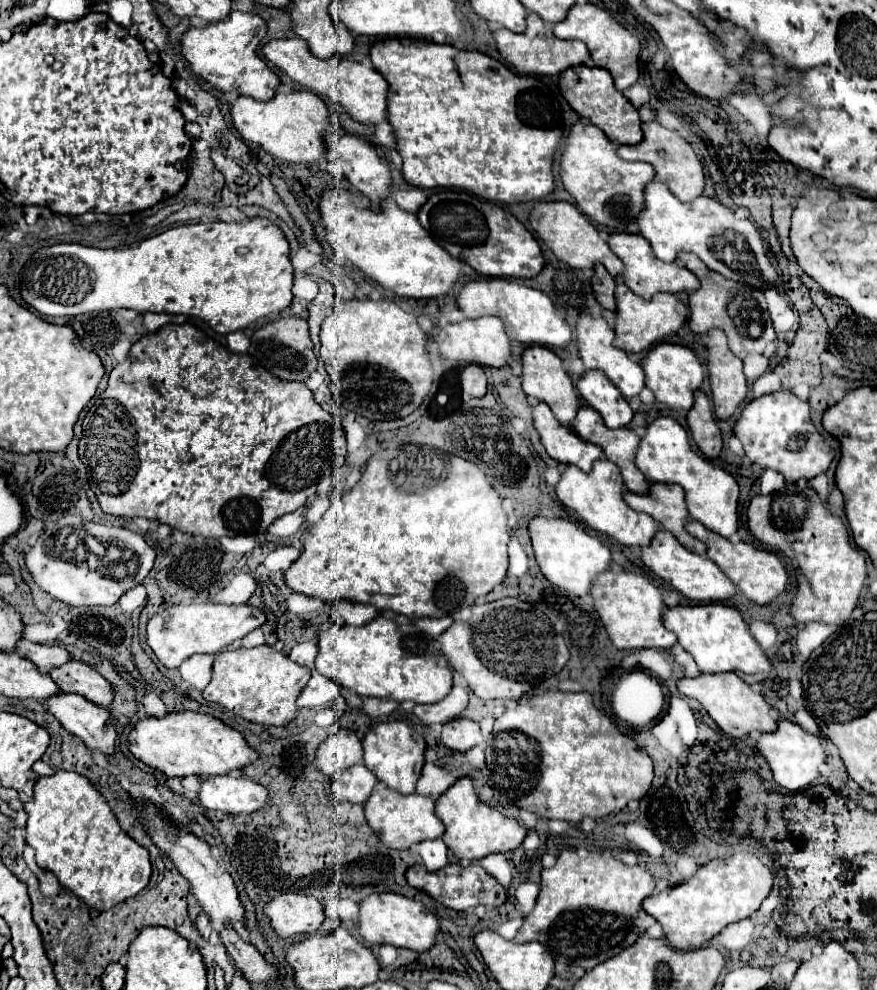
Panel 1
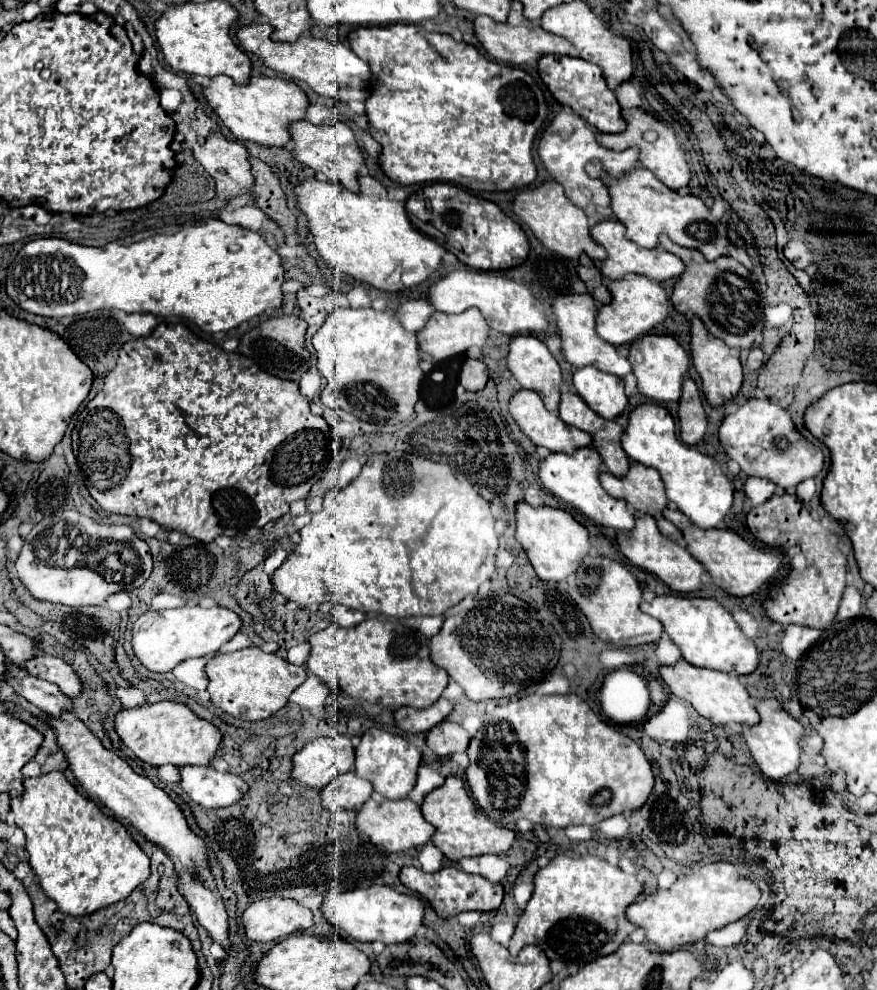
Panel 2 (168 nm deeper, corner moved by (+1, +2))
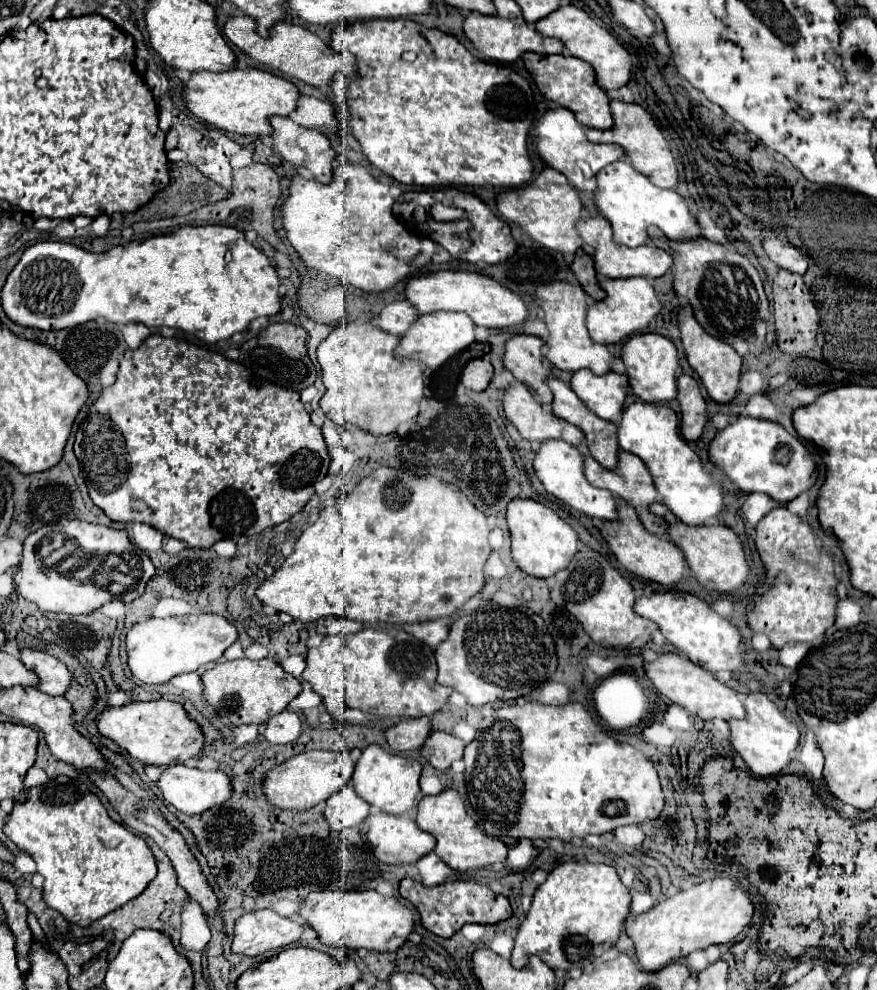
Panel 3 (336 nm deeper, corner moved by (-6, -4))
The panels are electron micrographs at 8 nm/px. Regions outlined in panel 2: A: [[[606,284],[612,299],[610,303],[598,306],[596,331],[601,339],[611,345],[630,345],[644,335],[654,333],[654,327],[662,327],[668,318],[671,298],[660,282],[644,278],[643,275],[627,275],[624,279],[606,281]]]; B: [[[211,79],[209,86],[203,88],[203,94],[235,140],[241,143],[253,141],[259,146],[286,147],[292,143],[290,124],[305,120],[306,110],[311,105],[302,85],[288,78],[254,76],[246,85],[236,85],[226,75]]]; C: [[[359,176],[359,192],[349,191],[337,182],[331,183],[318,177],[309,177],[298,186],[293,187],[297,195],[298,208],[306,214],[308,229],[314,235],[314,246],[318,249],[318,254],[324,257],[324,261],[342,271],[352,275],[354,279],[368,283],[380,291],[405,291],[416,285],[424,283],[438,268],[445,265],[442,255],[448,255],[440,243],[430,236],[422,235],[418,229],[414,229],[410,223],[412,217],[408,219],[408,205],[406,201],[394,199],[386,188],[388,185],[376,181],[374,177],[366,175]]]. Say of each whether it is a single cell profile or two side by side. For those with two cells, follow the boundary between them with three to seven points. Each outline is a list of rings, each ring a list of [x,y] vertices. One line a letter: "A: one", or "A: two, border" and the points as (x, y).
A: one
B: one
C: one

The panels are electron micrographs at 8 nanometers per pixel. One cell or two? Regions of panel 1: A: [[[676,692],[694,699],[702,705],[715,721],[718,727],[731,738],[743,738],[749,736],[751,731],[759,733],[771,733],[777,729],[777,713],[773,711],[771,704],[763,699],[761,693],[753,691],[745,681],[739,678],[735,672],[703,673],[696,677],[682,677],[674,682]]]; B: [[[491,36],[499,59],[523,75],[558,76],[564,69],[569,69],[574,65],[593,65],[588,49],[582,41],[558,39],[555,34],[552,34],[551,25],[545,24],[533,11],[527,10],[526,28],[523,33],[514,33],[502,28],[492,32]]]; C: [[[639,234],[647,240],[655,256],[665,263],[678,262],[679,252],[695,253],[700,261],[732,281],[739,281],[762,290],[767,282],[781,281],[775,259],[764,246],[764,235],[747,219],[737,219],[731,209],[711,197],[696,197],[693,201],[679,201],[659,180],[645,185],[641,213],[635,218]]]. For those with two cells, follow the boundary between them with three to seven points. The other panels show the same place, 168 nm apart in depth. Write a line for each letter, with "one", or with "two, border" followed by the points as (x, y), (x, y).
A: one
B: one
C: one

